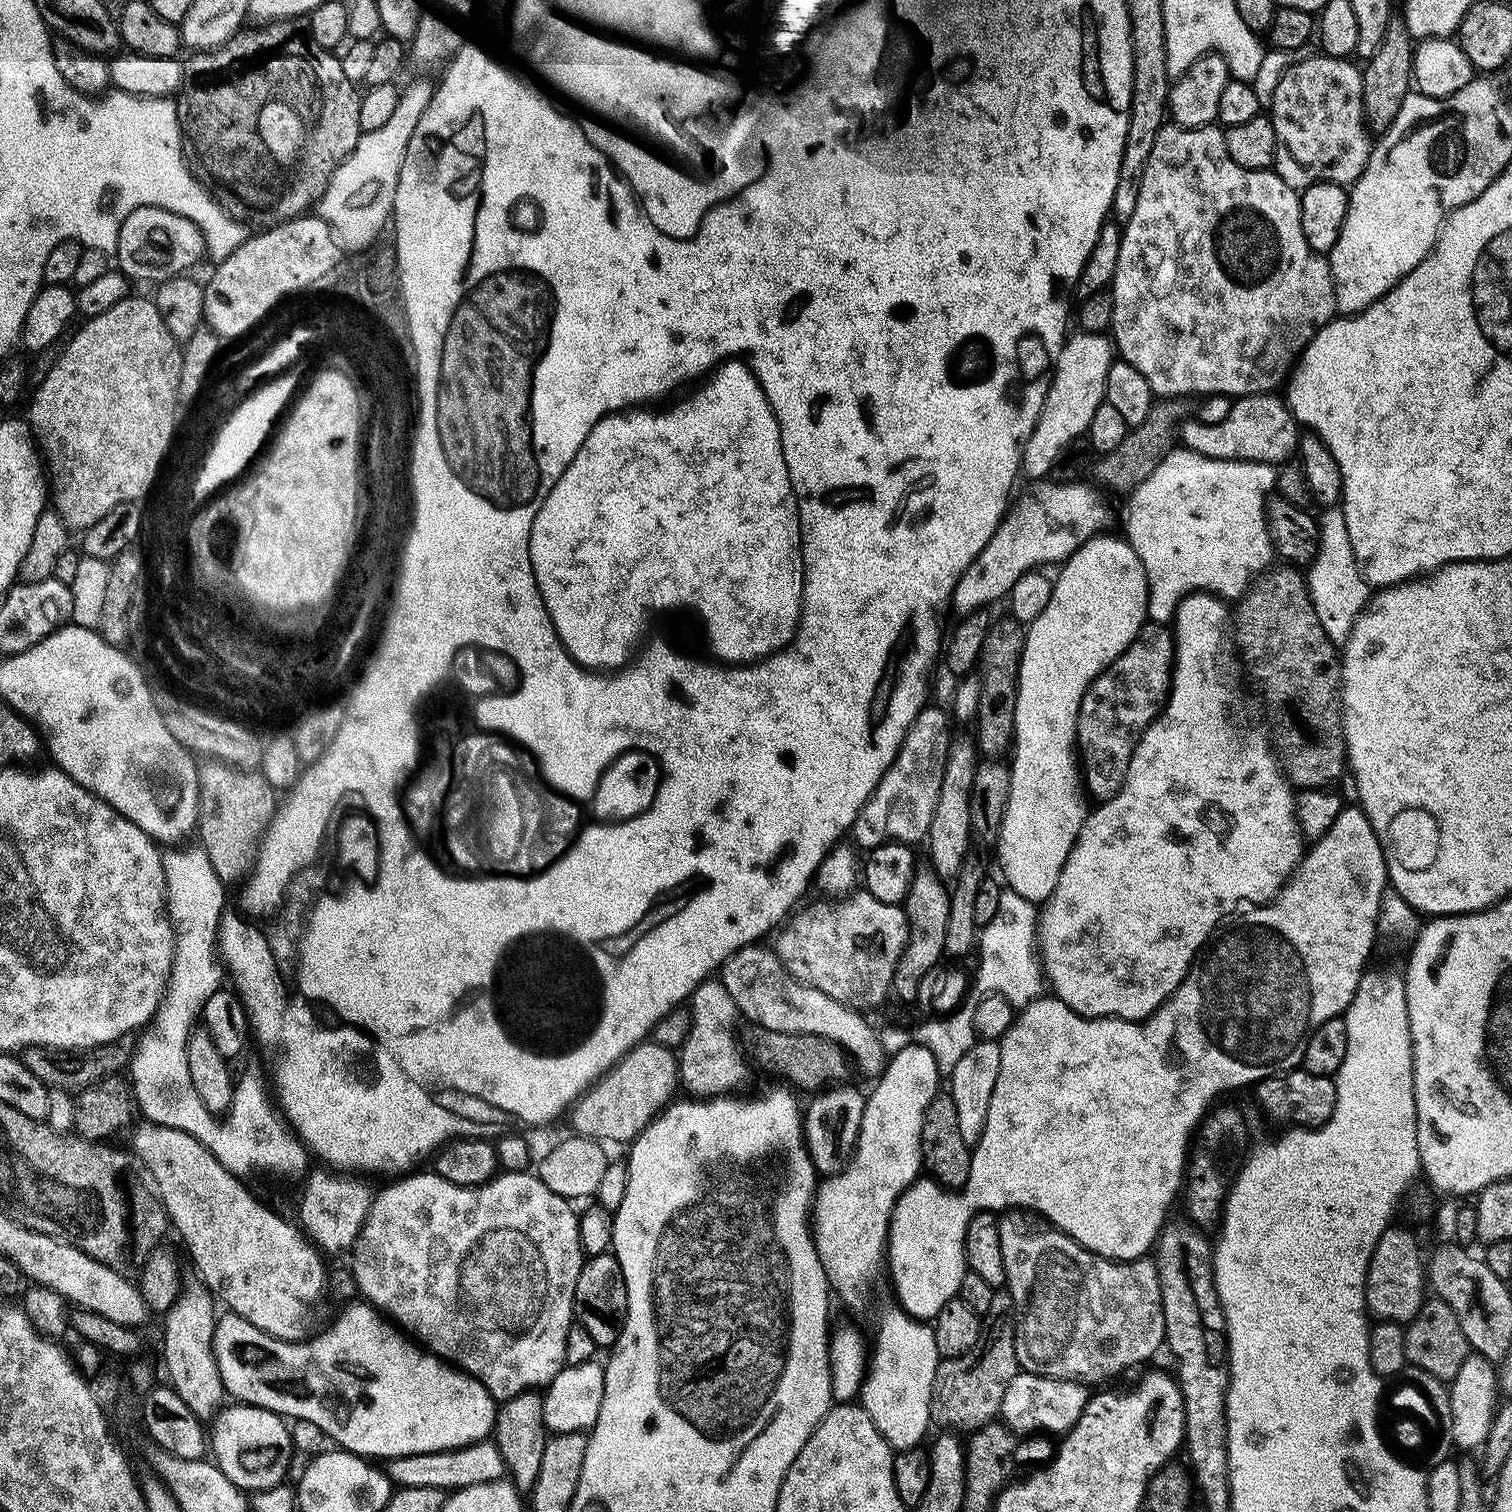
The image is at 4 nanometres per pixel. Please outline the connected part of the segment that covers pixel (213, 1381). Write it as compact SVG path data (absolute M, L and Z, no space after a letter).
M193 1278L189 1284L187 1281L181 1287L177 1300L162 1316L162 1320L164 1320L164 1368L168 1371L167 1383L176 1391L178 1398L182 1398L182 1402L186 1402L186 1406L190 1406L192 1413L199 1416L204 1422L211 1421L220 1412L226 1400L224 1383L218 1374L218 1362L212 1353L212 1339L218 1319L216 1308L218 1309L217 1301L203 1280Z

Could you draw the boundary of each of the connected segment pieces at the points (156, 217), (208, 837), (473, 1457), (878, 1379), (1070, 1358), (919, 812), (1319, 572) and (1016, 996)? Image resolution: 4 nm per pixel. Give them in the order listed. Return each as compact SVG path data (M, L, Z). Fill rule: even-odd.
M138 206L120 223L114 260L129 281L159 282L187 273L200 259L205 259L204 235L182 214L158 206Z
M203 761L199 774L199 845L209 856L215 874L225 886L239 885L252 870L264 831L276 816L277 791L268 785L261 771L233 768L220 761Z
M491 1439L479 1440L477 1444L467 1444L461 1448L451 1448L441 1452L423 1452L409 1456L393 1456L387 1461L386 1473L393 1485L401 1488L430 1486L455 1490L479 1483L494 1483L505 1475L506 1467L498 1446Z
M891 1306L876 1320L876 1337L870 1340L870 1359L860 1386L858 1403L870 1414L874 1426L886 1438L894 1450L915 1448L928 1432L932 1420L932 1387L936 1385L936 1368L942 1359L938 1346L934 1346L934 1334L923 1320L915 1320L903 1308Z
M1024 1210L1005 1211L999 1217L999 1222L1002 1262L1006 1266L1006 1278L1008 1279L1006 1289L1012 1295L1015 1308L1017 1362L1023 1371L1039 1376L1058 1378L1059 1380L1093 1382L1092 1380L1104 1380L1107 1376L1122 1371L1123 1368L1132 1368L1135 1364L1150 1359L1159 1348L1162 1348L1164 1344L1164 1315L1162 1314L1162 1290L1158 1282L1155 1259L1108 1260L1107 1257L1099 1256L1097 1252L1092 1252L1089 1248L1083 1248L1077 1240L1070 1238L1066 1233L1038 1222L1035 1215Z
M926 706L916 715L910 730L906 730L906 738L902 738L902 746L898 750L894 762L886 770L886 774L882 774L874 794L870 794L866 806L862 806L858 818L852 824L850 836L851 839L856 839L855 847L857 849L871 850L893 842L916 846L919 840L921 843L927 837L931 819L934 818L934 806L938 806L938 790L942 790L942 774L946 766L948 747L952 745L954 739L953 721L950 719L949 713L945 709L944 713L942 709L932 707Z
M1332 506L1320 514L1319 550L1306 574L1308 593L1318 614L1322 628L1333 644L1342 646L1348 640L1357 618L1367 607L1372 596L1372 588L1360 572L1360 566L1352 556L1350 534L1346 530L1346 518L1343 509Z
M1005 887L1004 889L1001 889L999 900L998 900L998 909L997 913L994 914L994 917L990 918L990 922L983 925L983 928L981 929L981 932L978 936L978 953L980 952L980 964L976 970L976 978L974 974L974 981L972 984L972 990L977 997L982 997L984 995L999 995L1003 997L1006 1001L1008 1001L1009 1005L1016 1010L1019 1010L1023 1008L1025 1005L1030 1003L1032 1000L1036 1000L1037 997L1040 995L1043 995L1043 992L1046 988L1046 977L1043 973L1043 965L1041 964L1041 961L1039 959L1039 951L1038 951L1038 925L1039 925L1039 915L1038 915L1038 908L1037 905L1031 901L1028 900L1022 895L1018 894L1016 891L1014 891L1010 887Z

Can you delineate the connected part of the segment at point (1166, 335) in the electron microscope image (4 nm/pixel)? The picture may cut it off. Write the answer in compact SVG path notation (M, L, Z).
M1175 122L1165 123L1164 128L1154 142L1154 150L1150 150L1150 158L1146 162L1146 170L1142 170L1142 186L1138 186L1138 202L1134 202L1134 214L1130 214L1130 218L1123 225L1120 237L1122 238L1122 246L1118 250L1118 270L1114 270L1114 278L1110 285L1112 293L1112 327L1110 336L1114 341L1114 348L1118 353L1119 359L1130 362L1130 366L1134 366L1134 370L1138 370L1138 374L1142 374L1142 378L1146 378L1146 382L1150 382L1150 390L1153 397L1189 398L1188 396L1196 396L1195 398L1203 398L1205 396L1227 396L1229 398L1239 398L1241 396L1263 396L1275 393L1277 391L1276 387L1280 383L1281 387L1289 379L1300 353L1316 337L1316 331L1320 328L1325 328L1337 315L1336 287L1332 281L1332 265L1321 253L1314 252L1306 242L1306 234L1302 230L1300 192L1295 188L1286 186L1286 182L1282 182L1282 178L1274 170L1255 172L1254 170L1246 170L1242 166L1238 166L1238 162L1234 162L1230 158L1230 150L1226 150L1226 138L1224 137L1224 132L1219 127L1209 126L1207 128L1189 129L1182 128Z

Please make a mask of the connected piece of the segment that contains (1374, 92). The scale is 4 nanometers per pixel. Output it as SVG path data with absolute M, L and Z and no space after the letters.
M1393 18L1388 24L1386 38L1382 46L1366 61L1362 68L1364 78L1364 119L1371 131L1377 134L1387 132L1389 126L1398 118L1402 102L1413 91L1412 63L1414 62L1414 41L1403 19Z

